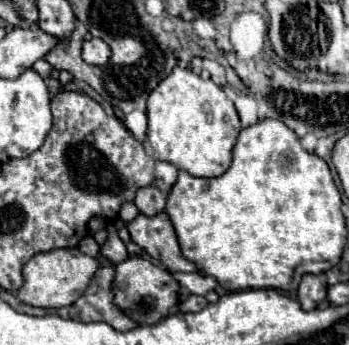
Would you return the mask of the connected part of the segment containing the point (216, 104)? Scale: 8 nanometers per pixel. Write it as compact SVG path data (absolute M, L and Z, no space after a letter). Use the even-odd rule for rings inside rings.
M175 66L147 98L147 142L157 160L171 162L193 176L215 178L231 166L231 150L241 122L231 98L213 80L203 80L189 68Z

